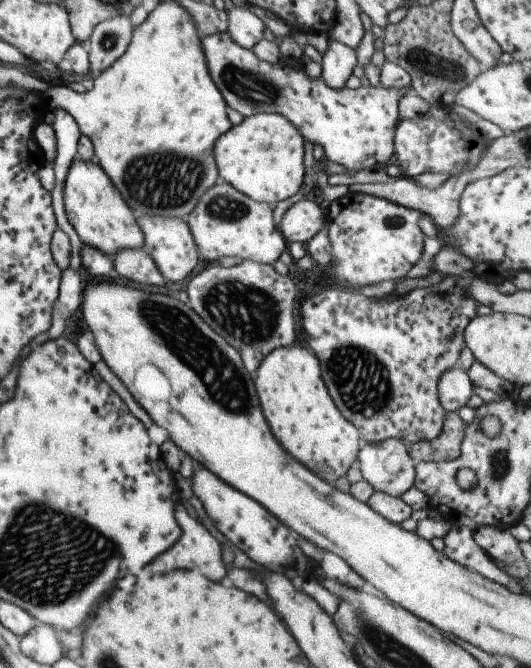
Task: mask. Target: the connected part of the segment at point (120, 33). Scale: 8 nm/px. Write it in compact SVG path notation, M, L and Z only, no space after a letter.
M129 16L111 17L95 25L88 38L89 72L93 76L109 68L126 51L132 33L128 18Z

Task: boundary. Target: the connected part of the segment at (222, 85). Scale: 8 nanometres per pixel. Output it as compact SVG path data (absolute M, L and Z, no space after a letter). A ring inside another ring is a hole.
M219 33L209 35L200 40L204 57L206 58L207 70L211 80L218 88L219 94L223 96L225 104L238 112L243 117L250 117L259 113L271 113L281 115L298 128L302 137L309 144L317 144L323 150L323 160L341 164L349 172L359 172L365 168L384 167L394 156L393 133L396 124L401 119L398 113L399 97L407 92L411 86L401 91L395 89L386 89L381 85L372 87L357 87L348 89L331 88L324 83L321 72L319 75L311 78L306 72L303 72L299 66L291 64L270 64L255 56L251 49L239 46L228 34Z

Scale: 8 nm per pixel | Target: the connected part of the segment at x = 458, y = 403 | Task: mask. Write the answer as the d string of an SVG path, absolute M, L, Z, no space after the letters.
M459 364L445 371L438 382L440 403L446 412L455 413L462 406L466 406L471 395L468 374L461 370Z

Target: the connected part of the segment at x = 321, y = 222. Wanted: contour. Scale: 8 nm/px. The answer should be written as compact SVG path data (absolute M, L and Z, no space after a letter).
M302 199L285 211L279 222L278 229L287 244L299 242L305 246L306 242L311 240L325 226L326 218L324 217L324 210L320 207L320 204L311 200Z

